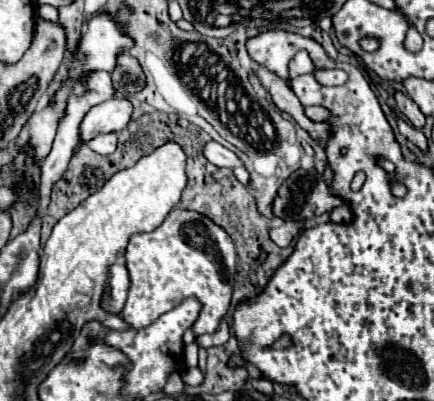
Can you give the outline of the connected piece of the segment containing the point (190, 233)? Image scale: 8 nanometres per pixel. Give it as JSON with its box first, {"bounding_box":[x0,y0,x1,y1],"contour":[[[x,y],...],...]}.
{"bounding_box":[123,208,237,336],"contour":[[[173,208],[155,230],[133,234],[129,238],[125,260],[131,288],[123,308],[123,318],[133,328],[153,324],[161,314],[193,296],[203,306],[191,326],[193,334],[199,336],[217,332],[221,318],[229,310],[237,272],[237,252],[231,236],[211,218],[195,210]]]}

